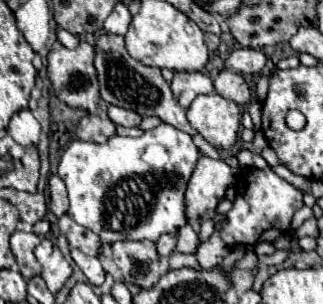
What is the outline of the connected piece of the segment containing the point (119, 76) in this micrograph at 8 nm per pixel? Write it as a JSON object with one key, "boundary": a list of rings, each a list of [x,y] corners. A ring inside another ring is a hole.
{"boundary":[[[104,34],[96,40],[96,58],[94,58],[94,66],[98,70],[98,80],[100,80],[100,96],[104,102],[126,108],[126,110],[134,110],[140,112],[140,116],[156,116],[166,124],[172,124],[174,128],[194,136],[196,130],[190,126],[190,122],[186,120],[186,110],[178,104],[178,100],[174,98],[170,84],[162,78],[160,68],[152,68],[152,66],[144,66],[138,60],[134,60],[124,46],[124,38],[116,36],[116,34]]]}

